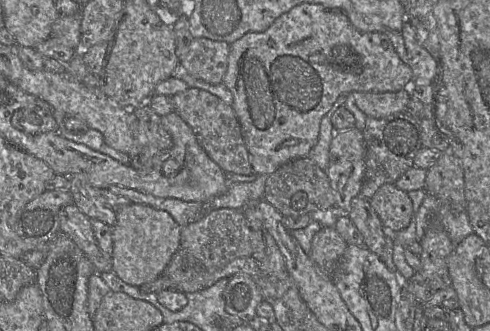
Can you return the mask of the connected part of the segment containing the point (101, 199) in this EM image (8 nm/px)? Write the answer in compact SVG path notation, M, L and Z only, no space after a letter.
M85 173L66 177L69 177L69 192L73 197L73 203L89 219L97 219L113 227L118 210L132 203L128 198L114 194L107 188L93 187Z

